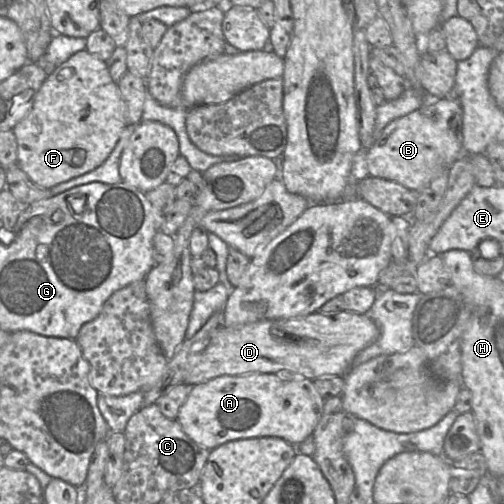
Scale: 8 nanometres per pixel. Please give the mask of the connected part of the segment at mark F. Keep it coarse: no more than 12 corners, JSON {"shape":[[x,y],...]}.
{"shape":[[78,51],[13,127],[51,189],[99,167],[126,126],[106,62]]}

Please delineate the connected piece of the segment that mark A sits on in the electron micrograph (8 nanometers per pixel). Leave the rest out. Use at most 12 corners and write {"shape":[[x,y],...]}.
{"shape":[[287,371],[190,388],[177,421],[207,450],[313,434],[325,399]]}

